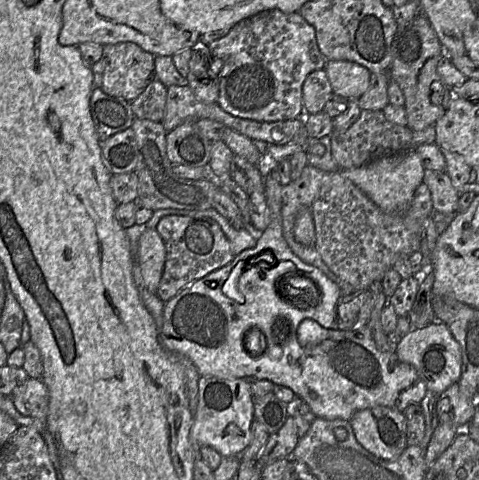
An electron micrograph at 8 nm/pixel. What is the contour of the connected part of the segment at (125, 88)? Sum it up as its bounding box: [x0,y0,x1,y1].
[91,42,156,102]

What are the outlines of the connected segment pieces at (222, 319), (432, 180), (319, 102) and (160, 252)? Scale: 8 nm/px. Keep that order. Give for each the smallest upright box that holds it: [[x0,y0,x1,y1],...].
[[160,152,427,422],[423,170,460,214],[302,68,333,114],[138,228,165,292]]

